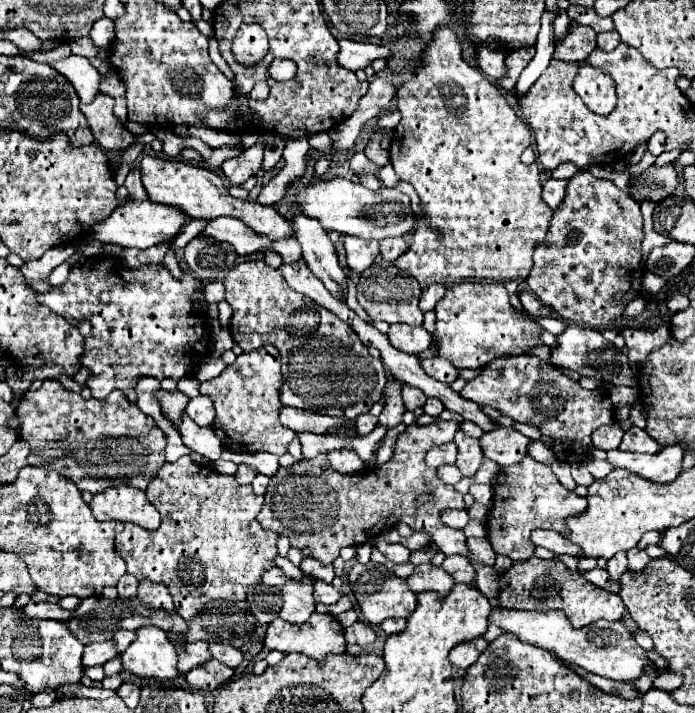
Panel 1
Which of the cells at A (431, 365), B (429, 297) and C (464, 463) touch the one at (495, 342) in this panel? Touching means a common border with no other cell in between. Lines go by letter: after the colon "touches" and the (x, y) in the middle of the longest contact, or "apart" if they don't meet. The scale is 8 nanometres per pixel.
A: touches (448, 361)
B: touches (440, 298)
C: apart

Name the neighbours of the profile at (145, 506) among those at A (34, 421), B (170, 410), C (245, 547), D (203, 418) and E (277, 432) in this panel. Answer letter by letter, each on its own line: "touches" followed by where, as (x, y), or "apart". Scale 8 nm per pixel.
A: touches (118, 486)
B: apart
C: touches (142, 526)
D: apart
E: apart

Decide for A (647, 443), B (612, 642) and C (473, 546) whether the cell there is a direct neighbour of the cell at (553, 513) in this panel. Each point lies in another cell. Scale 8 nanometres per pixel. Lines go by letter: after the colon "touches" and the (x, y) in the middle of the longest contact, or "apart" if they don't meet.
A: apart
B: apart
C: touches (491, 545)

